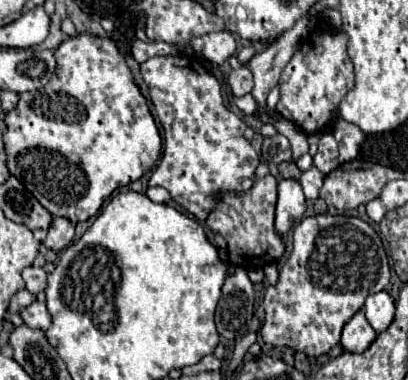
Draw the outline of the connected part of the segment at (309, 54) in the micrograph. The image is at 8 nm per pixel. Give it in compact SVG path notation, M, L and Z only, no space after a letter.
M314 32L292 56L280 76L280 100L276 110L282 118L300 126L306 134L318 134L336 114L340 100L354 86L354 68L346 52L344 32Z

